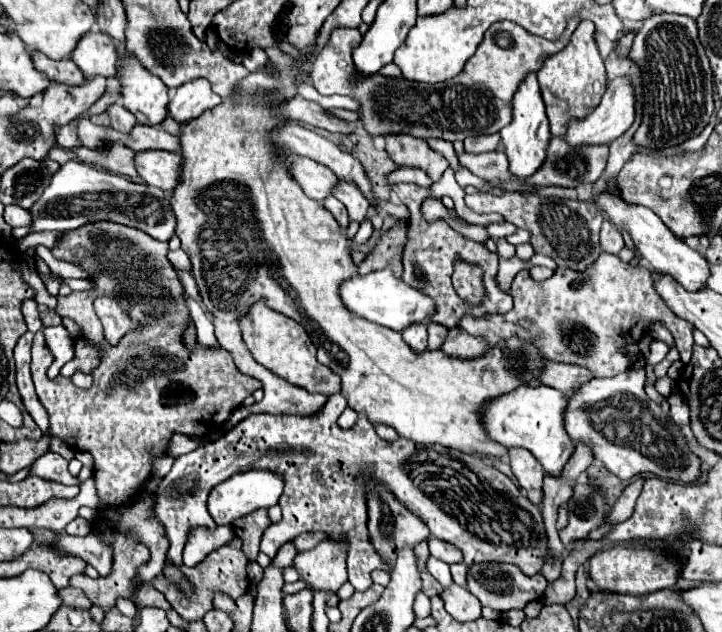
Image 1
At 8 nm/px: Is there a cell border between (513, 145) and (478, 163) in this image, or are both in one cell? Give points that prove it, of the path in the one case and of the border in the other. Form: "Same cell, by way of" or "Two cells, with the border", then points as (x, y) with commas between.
Two cells, with the border (502, 146), (504, 152), (506, 153), (509, 169), (510, 172), (513, 174), (513, 177)

